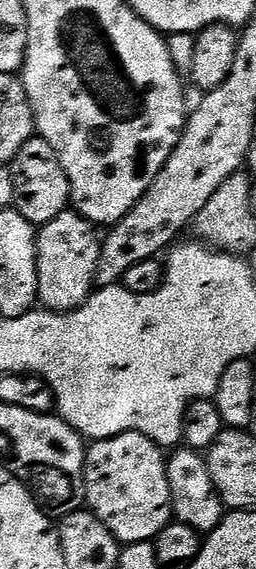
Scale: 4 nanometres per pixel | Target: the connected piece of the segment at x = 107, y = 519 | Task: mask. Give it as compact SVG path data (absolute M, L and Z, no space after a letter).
M126 432L125 434L117 434L113 438L94 441L94 443L86 449L86 454L87 461L83 467L83 494L86 507L114 534L120 545L126 546L128 544L136 544L137 542L154 541L155 537L161 534L161 530L165 530L165 526L172 523L173 520L173 513L171 511L171 491L169 490L169 478L167 477L167 456L165 455L164 449L152 442L145 434L141 434L140 432Z

